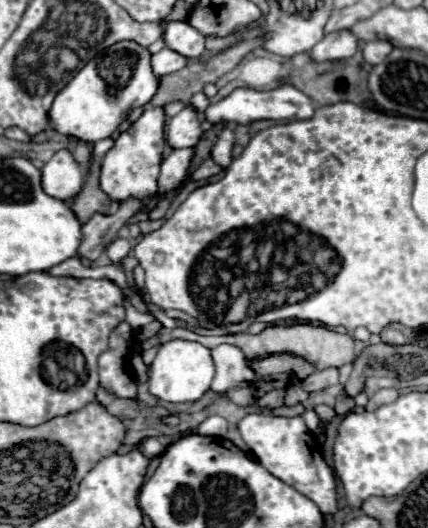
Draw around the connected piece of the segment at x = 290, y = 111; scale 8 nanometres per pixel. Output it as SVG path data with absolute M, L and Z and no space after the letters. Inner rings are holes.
M282 85L278 89L272 91L254 91L254 89L236 89L232 91L226 99L218 101L216 105L210 105L206 111L206 121L210 123L218 123L218 121L226 121L226 123L240 123L240 125L248 125L252 121L258 119L272 119L272 121L282 121L282 119L310 119L310 115L314 115L314 103L310 97L306 97L300 89L296 89L294 85Z

